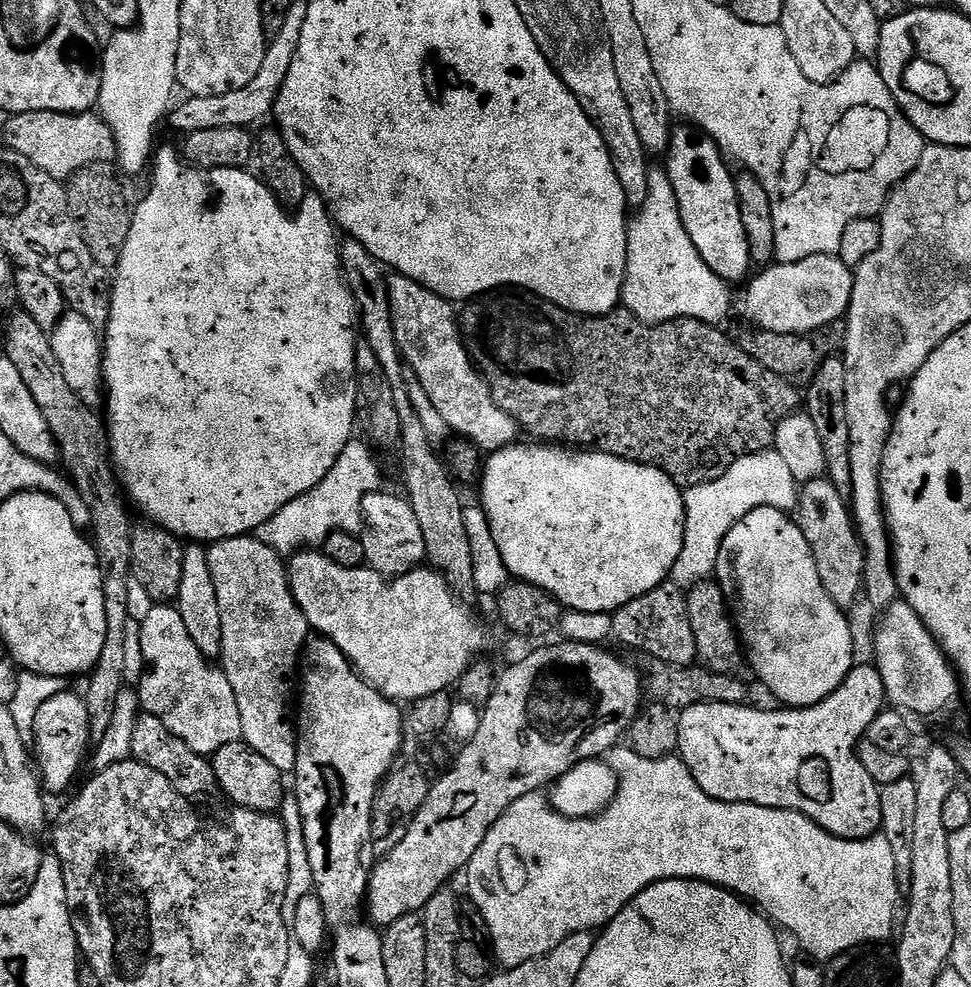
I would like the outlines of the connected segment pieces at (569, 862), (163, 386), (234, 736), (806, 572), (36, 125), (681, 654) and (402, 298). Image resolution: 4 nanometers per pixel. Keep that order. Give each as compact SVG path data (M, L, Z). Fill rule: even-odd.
M617 746L610 753L610 765L612 773L616 775L616 796L599 816L572 819L562 815L561 812L554 811L545 797L543 800L540 792L531 792L528 796L518 798L518 802L514 802L504 811L502 818L498 818L498 822L488 831L482 846L478 846L474 858L468 863L467 899L482 914L482 918L486 918L495 959L499 963L501 960L504 963L501 965L505 969L517 968L534 958L542 958L550 954L550 950L554 950L558 942L566 942L570 934L603 929L639 892L646 890L651 884L657 884L660 880L701 880L719 888L725 888L727 892L735 892L737 896L755 905L773 925L781 929L784 927L786 931L792 932L793 938L808 951L805 953L817 962L833 960L835 956L848 952L851 948L880 942L876 940L886 939L891 934L892 927L895 924L897 927L896 899L899 896L901 899L902 888L901 885L900 888L896 885L898 877L894 850L882 834L868 836L865 840L847 840L830 834L825 828L803 816L801 812L753 804L727 804L721 800L715 800L702 790L702 786L698 786L698 782L694 782L688 767L675 755L666 756L662 760L651 760L634 754L626 746Z
M157 147L151 172L152 185L136 205L136 228L132 228L124 264L118 261L114 266L117 278L110 284L110 303L102 332L102 384L106 389L106 404L108 400L106 444L123 495L136 503L142 515L149 516L155 527L164 528L185 541L211 546L218 540L255 533L262 522L274 518L282 506L314 490L334 462L340 460L344 448L353 439L352 424L354 428L357 423L354 381L358 309L340 271L337 229L319 196L305 196L295 209L296 217L291 220L284 213L287 212L285 205L251 171L194 168L182 159L177 149L175 152L172 148Z
M154 606L146 618L139 621L140 656L144 659L144 677L140 680L140 704L147 715L158 718L170 734L174 734L190 750L199 756L211 757L222 746L230 746L230 742L240 740L244 735L242 718L238 714L238 702L234 698L234 690L226 678L223 667L216 668L209 657L194 646L194 638L186 631L186 622L182 622L180 609L175 606Z
M759 508L750 510L733 526L730 534L722 542L722 550L718 554L718 562L714 573L715 583L719 584L720 589L724 591L724 597L728 600L728 606L731 615L734 617L734 623L738 629L738 635L742 641L743 647L752 655L752 668L756 671L756 676L777 696L779 703L784 706L794 708L809 708L811 704L817 704L826 699L850 674L854 667L856 656L856 640L852 637L852 628L848 625L845 609L838 607L834 598L826 594L826 586L822 586L822 578L818 578L818 566L814 562L814 554L810 550L810 542L806 542L806 534L802 534L799 524L787 511L778 508Z
M95 111L18 112L5 120L3 143L61 182L86 166L111 161L116 154L112 132Z
M675 582L659 584L654 590L642 594L642 598L634 598L634 602L626 602L626 606L611 613L612 632L628 648L637 648L645 652L645 657L661 660L673 668L686 668L697 663L696 643L694 642L694 629L690 627L690 610L685 589Z
M392 274L386 281L396 346L407 371L416 375L433 410L444 419L446 427L456 431L453 433L457 437L472 441L485 453L508 447L517 439L518 425L494 402L488 383L472 363L472 357L464 347L458 312L452 309L455 307L405 276Z

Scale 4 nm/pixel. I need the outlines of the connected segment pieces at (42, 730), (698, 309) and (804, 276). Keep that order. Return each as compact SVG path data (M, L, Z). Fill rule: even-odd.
M71 690L47 697L42 706L38 706L38 714L32 720L30 740L34 745L34 760L45 793L64 792L75 782L90 741L89 720L90 714L83 695L76 693L75 696Z
M653 167L649 171L646 202L635 209L628 221L623 264L623 307L645 324L665 324L667 320L694 318L719 325L732 304L729 285L716 276L708 276L710 266L706 266L698 250L694 250L694 242L690 242L690 234L686 234L686 226L682 226L674 186L663 167Z
M818 254L810 258L802 258L802 262L789 264L773 263L765 267L756 277L753 275L747 281L748 289L744 292L744 316L751 327L760 328L764 332L774 334L798 334L805 336L807 332L818 332L827 329L828 324L843 321L848 314L850 298L852 297L853 269L847 268L840 261L839 255L827 256Z

